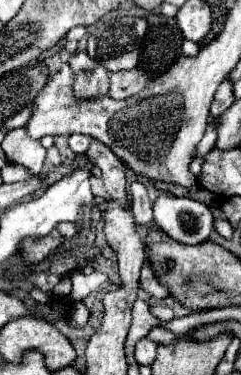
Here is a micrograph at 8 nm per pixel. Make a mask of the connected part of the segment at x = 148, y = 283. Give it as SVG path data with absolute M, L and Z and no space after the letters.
M146 259L146 261L144 261L144 265L142 265L142 273L140 273L140 285L142 285L142 289L144 289L148 295L152 295L152 297L164 299L164 297L168 295L166 285L162 285L162 283L158 281L158 277L156 277L156 273L154 273L154 269L152 269L150 259Z

